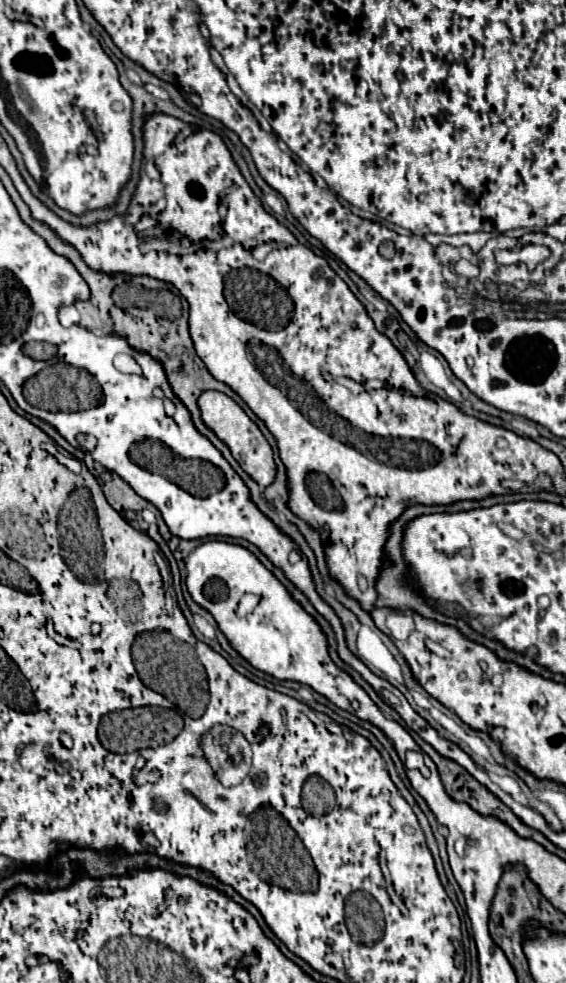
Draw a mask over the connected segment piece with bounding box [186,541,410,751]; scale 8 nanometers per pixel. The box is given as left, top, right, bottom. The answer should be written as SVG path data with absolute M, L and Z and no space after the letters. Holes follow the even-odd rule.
M206 541L190 553L186 559L186 571L186 585L192 599L214 615L222 633L248 663L276 679L310 685L340 709L352 711L360 719L378 725L394 743L396 751L410 749L410 733L398 721L384 717L368 693L332 661L328 655L328 639L318 621L302 609L302 605L288 593L274 573L260 563L254 553L226 541ZM246 593L258 593L262 599L250 615L238 617L236 607L240 597Z

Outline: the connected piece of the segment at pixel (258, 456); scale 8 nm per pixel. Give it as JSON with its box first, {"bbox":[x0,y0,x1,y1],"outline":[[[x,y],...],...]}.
{"bbox":[198,391,276,487],"outline":[[[204,391],[198,399],[198,405],[202,411],[204,423],[230,447],[236,461],[254,477],[254,481],[258,481],[258,485],[262,487],[268,487],[270,483],[274,483],[276,479],[274,451],[266,441],[266,437],[262,435],[262,431],[258,429],[258,425],[244,413],[244,409],[234,399],[230,399],[220,391]]]}

